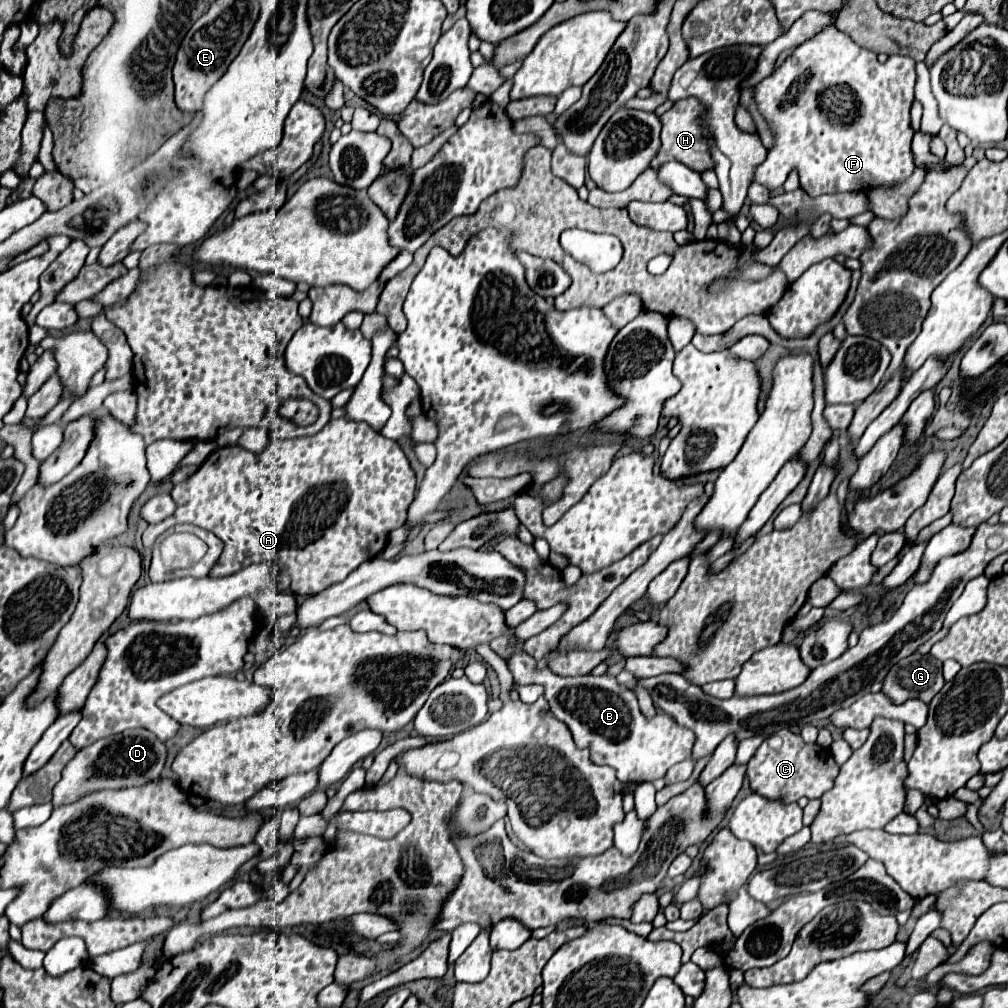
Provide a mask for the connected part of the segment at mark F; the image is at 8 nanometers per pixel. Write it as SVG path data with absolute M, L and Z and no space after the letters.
M827 27L823 29L819 35L815 35L813 39L805 41L803 45L799 45L793 55L773 73L769 75L767 79L763 79L757 87L755 87L755 99L757 99L757 105L759 105L759 111L765 115L765 119L769 121L771 129L773 129L773 135L775 135L775 147L769 151L767 159L763 165L757 167L755 171L755 181L769 187L771 191L781 187L785 183L785 179L789 177L791 171L797 171L799 173L799 183L801 183L801 189L809 195L809 197L819 197L823 193L847 193L847 191L867 191L867 189L873 189L877 185L897 185L901 183L903 179L907 179L915 165L913 165L913 155L911 155L911 139L913 139L913 129L911 129L911 117L909 117L909 111L911 111L911 105L915 101L915 93L913 93L913 87L915 87L915 81L917 81L917 73L915 73L915 61L909 59L909 57L903 57L903 55L893 55L885 61L885 65L881 65L877 61L877 53L869 51L869 49L863 49L859 47L857 43L853 43L849 39L849 35L841 33L839 29L835 27Z

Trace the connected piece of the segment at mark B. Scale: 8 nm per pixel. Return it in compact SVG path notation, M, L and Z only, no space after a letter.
M515 649L509 659L509 671L519 685L539 683L545 687L545 699L553 715L563 721L573 733L577 747L587 747L591 759L597 765L609 765L615 769L621 783L645 783L665 777L669 767L689 759L693 749L693 731L681 727L671 715L657 713L647 719L641 715L637 697L625 685L619 687L617 679L611 675L595 677L561 677L553 675L549 669L537 669L537 661L521 649Z

